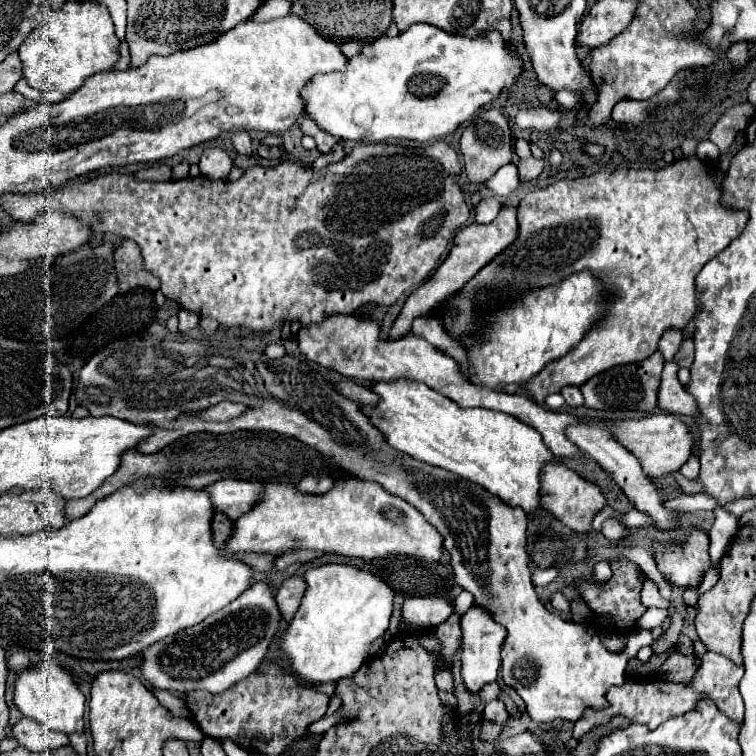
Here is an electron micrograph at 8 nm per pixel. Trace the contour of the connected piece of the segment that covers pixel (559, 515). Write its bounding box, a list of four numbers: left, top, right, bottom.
[539,463,607,533]

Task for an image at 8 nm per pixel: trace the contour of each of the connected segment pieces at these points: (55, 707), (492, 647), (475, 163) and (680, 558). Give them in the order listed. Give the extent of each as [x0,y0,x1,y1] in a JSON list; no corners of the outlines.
[[15,661,87,735],[461,605,507,693],[461,109,513,185],[651,527,711,589]]

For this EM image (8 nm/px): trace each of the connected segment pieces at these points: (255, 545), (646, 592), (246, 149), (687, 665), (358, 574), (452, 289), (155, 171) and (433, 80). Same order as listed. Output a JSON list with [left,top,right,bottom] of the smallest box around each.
[[221,479,443,563],[641,579,670,609],[233,133,251,155],[659,653,699,681],[279,563,395,685],[387,207,517,341],[135,165,171,181],[301,23,523,143]]

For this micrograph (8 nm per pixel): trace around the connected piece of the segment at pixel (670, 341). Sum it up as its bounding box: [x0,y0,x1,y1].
[659,329,683,361]

